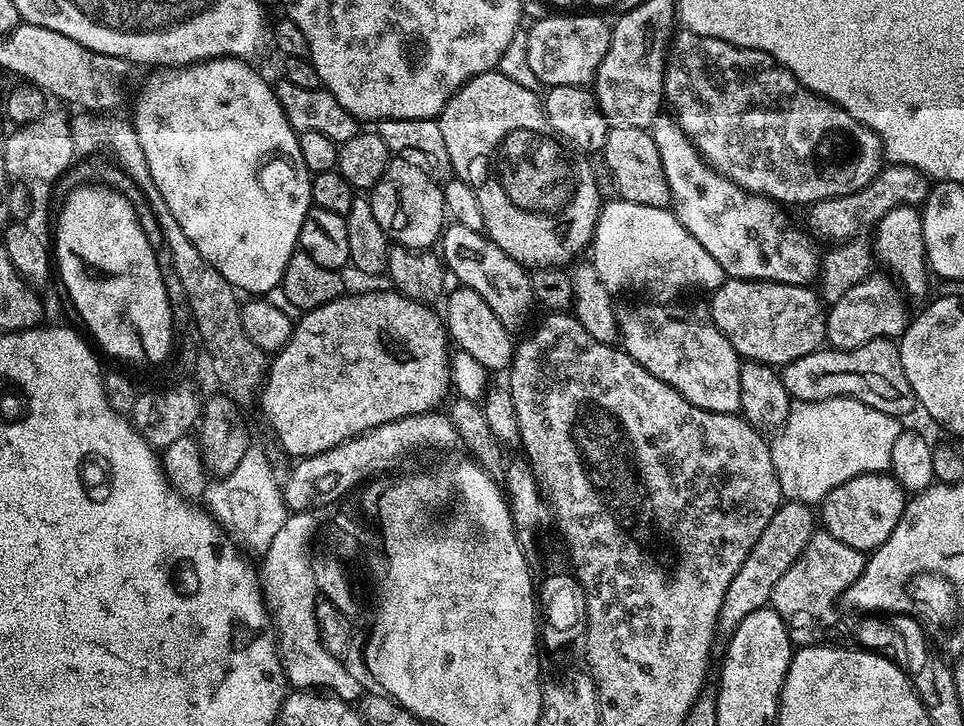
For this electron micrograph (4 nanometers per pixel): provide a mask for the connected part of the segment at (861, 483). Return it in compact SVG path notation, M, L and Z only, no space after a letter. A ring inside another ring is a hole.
M884 472L863 473L826 493L818 516L824 519L823 531L838 538L838 542L846 542L846 546L854 550L871 554L890 538L890 530L898 526L905 503L906 493L895 476Z

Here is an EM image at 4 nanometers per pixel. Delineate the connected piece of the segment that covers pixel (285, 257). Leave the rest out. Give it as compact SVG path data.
M221 58L218 60L206 60L198 64L187 66L172 66L167 70L160 70L157 76L152 76L144 84L140 97L136 100L136 118L134 117L135 130L141 143L142 151L149 164L150 175L154 180L154 186L158 186L162 197L166 200L174 218L178 220L178 226L182 226L186 238L197 247L202 258L213 267L226 282L232 284L234 289L241 293L268 294L271 288L280 288L280 280L286 270L286 262L290 262L293 252L297 251L300 243L300 231L302 222L306 218L308 209L312 203L312 177L308 171L306 162L302 162L302 150L300 149L300 137L295 128L290 126L286 114L276 97L276 89L270 83L267 84L254 69L248 66L249 61L244 58Z

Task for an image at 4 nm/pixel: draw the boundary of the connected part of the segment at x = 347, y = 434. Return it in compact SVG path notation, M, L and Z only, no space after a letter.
M395 290L387 291L368 292L365 296L345 294L338 300L331 300L323 308L315 308L312 312L303 313L299 317L300 321L299 319L295 321L288 345L281 349L271 361L267 371L266 385L263 388L262 403L264 402L264 408L268 411L268 420L272 423L281 446L292 455L292 458L322 454L373 429L379 429L409 417L424 416L431 408L438 407L443 402L444 395L450 392L450 337L441 317L439 315L436 317L429 305L422 304L418 300L411 300L408 296L401 296Z

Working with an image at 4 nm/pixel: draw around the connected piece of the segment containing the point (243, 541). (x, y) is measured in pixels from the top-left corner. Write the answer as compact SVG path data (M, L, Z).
M249 450L243 456L242 462L238 464L238 469L232 471L230 475L209 481L204 491L202 502L209 515L216 520L221 529L237 545L243 546L246 550L247 548L254 550L256 554L262 554L269 548L270 543L273 542L275 535L278 534L279 529L290 514L279 479L276 480L265 456L260 452L256 452L256 450Z

